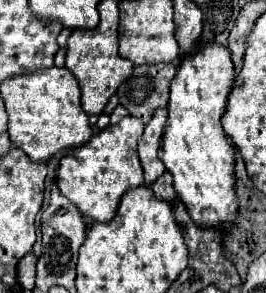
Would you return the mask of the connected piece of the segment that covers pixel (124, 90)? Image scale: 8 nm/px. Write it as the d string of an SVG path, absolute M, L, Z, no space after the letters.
M175 64L135 66L131 76L117 88L119 104L147 124L157 108L169 102L169 84L175 78Z

